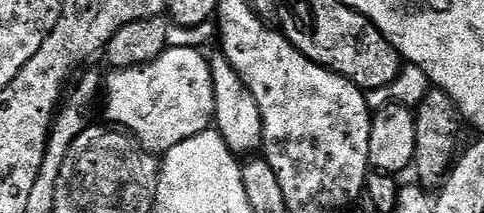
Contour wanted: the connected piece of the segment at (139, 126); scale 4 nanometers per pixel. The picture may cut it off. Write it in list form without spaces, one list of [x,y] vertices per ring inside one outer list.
[[[169,46],[152,64],[121,68],[110,74],[105,80],[107,116],[112,120],[108,121],[130,133],[146,151],[165,154],[177,142],[212,127],[215,99],[211,65],[197,49]]]

